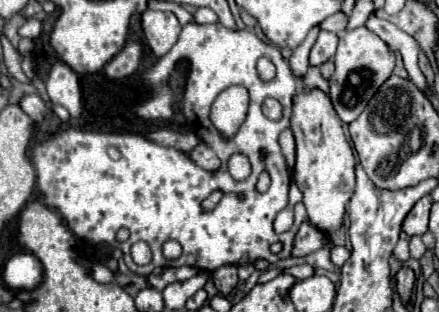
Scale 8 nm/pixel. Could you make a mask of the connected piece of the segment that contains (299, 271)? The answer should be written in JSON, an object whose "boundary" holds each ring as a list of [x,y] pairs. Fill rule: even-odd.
{"boundary":[[[304,264],[304,266],[292,266],[292,268],[284,268],[282,272],[288,272],[290,276],[296,276],[296,280],[306,280],[314,274],[314,268]]]}

